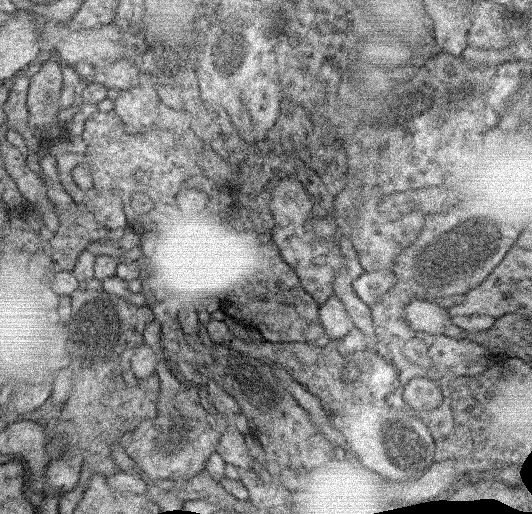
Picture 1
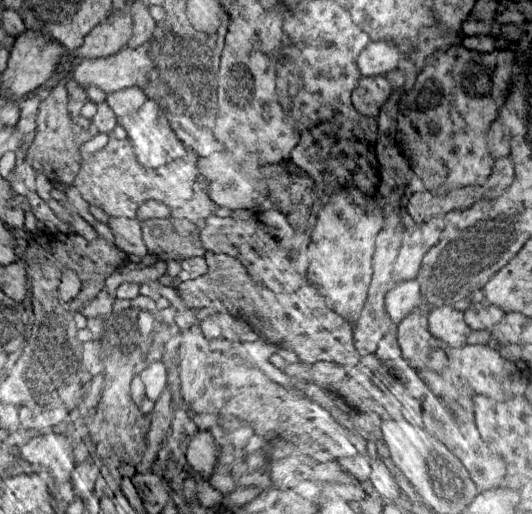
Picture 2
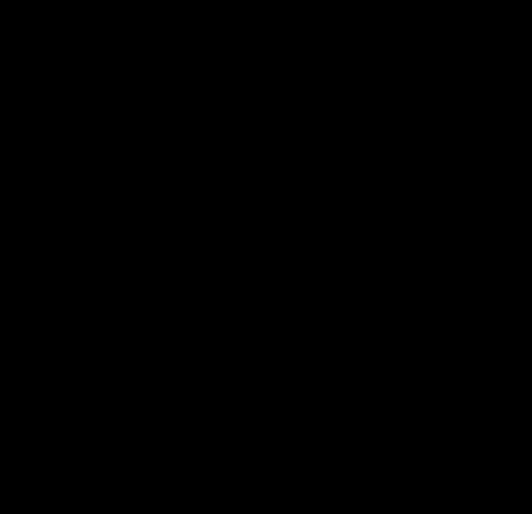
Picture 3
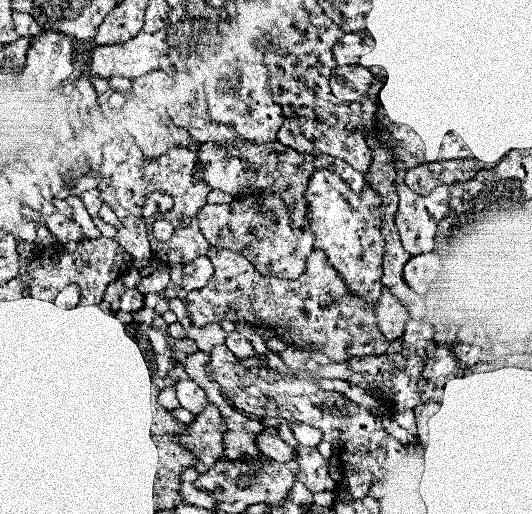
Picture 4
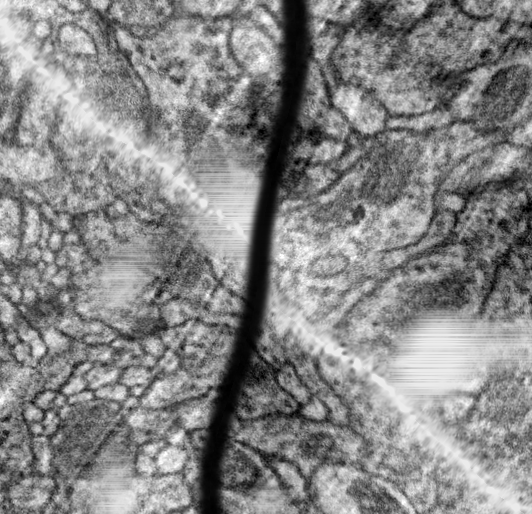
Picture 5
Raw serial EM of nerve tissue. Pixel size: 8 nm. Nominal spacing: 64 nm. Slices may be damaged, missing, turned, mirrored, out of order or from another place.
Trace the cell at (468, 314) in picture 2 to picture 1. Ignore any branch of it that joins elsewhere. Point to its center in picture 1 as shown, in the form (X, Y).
(477, 324)

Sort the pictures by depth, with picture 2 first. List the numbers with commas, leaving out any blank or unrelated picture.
2, 4, 1, 5

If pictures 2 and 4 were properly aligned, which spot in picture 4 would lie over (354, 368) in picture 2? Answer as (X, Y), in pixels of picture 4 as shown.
(385, 358)

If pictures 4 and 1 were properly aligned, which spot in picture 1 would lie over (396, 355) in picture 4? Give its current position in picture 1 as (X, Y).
(334, 354)

